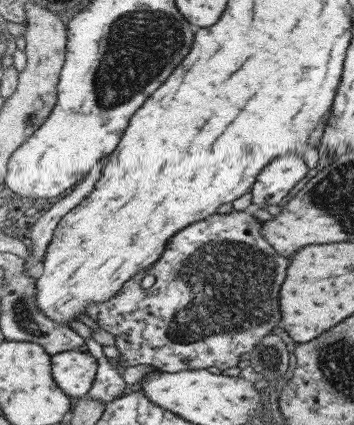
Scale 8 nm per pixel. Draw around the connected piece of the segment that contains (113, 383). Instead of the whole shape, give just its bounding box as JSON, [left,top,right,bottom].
[85,337,126,403]

